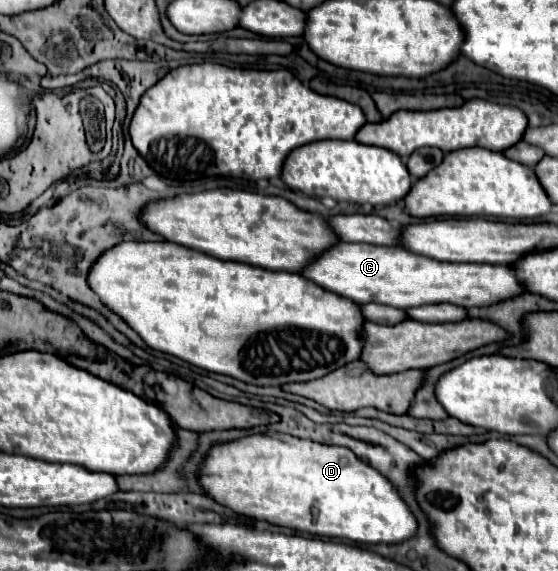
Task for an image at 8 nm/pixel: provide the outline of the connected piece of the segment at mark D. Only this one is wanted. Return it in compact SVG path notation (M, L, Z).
M250 434L232 442L214 444L198 468L200 486L214 502L234 510L236 514L266 520L274 526L294 528L328 538L348 538L352 542L400 542L416 532L416 520L408 506L400 500L394 486L372 466L364 464L352 450L342 446L318 444L294 438L290 434Z

